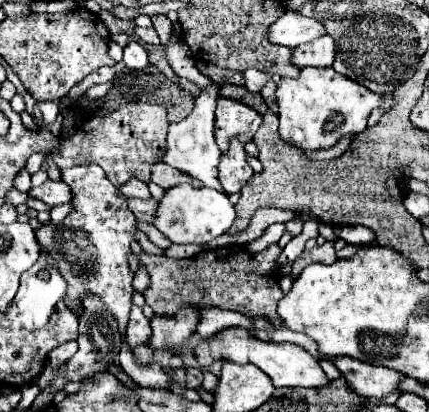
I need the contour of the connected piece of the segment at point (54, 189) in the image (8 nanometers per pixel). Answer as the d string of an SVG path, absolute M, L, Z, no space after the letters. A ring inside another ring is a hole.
M48 181L42 187L30 189L28 195L44 201L50 207L56 207L56 205L62 205L62 203L70 201L70 189L66 189L64 181Z

